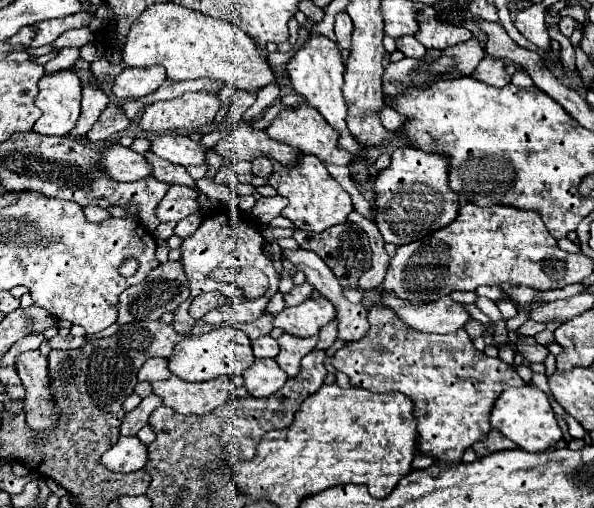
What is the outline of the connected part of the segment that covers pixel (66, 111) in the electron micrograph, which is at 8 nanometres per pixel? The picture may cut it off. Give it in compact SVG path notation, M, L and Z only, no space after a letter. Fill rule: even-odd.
M74 70L44 74L34 102L42 110L42 116L34 124L34 132L54 136L68 134L80 116L80 92L82 82Z

